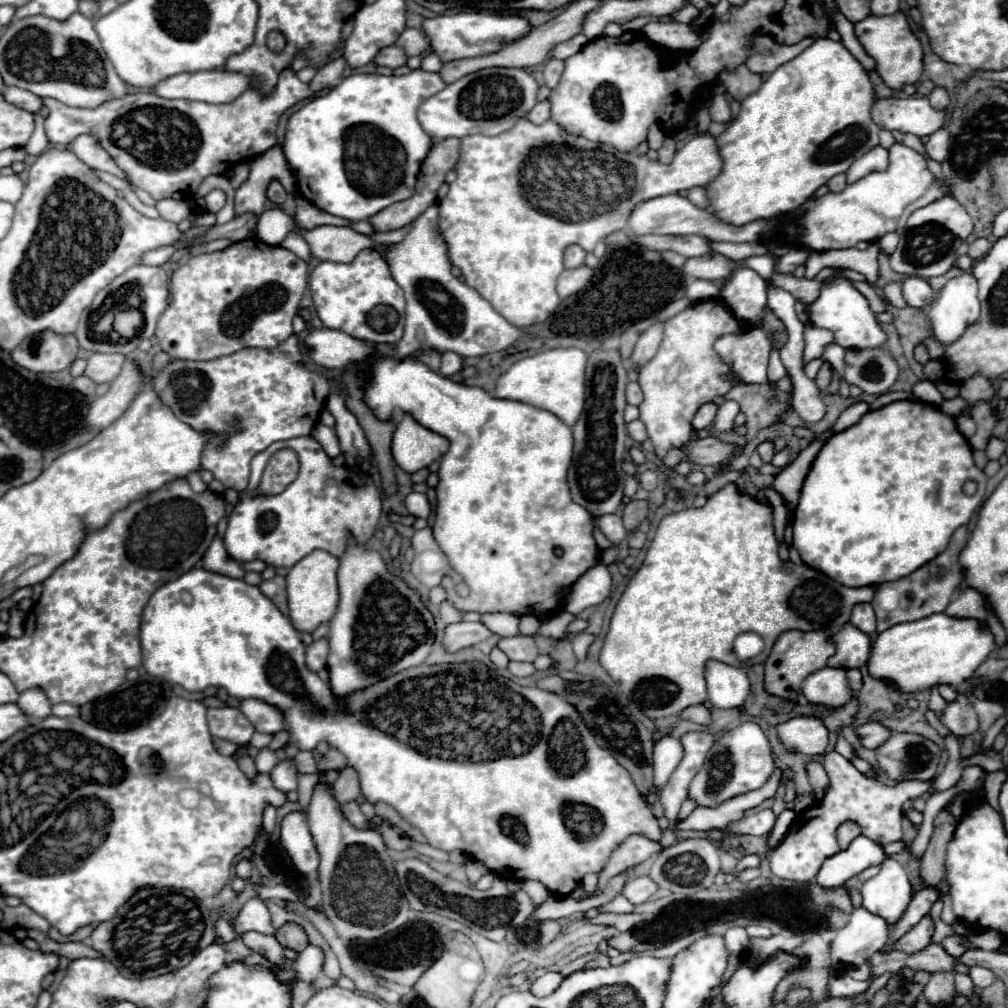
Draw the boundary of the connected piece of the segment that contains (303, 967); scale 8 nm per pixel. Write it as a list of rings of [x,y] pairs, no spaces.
[[[309,944],[303,952],[299,952],[295,968],[297,968],[301,980],[311,982],[311,980],[315,980],[321,974],[321,964],[323,964],[323,952],[321,952],[321,948]]]

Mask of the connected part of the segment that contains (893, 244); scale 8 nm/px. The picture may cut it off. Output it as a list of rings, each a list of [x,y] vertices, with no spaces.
[[[891,232],[891,234],[887,234],[887,236],[883,236],[883,238],[879,240],[879,248],[881,248],[885,254],[893,254],[895,248],[897,248],[897,242],[899,242],[899,236],[897,236],[895,232]]]

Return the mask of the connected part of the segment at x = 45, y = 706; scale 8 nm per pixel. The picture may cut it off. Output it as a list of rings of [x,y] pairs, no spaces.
[[[29,688],[29,690],[21,692],[17,704],[31,718],[47,718],[51,714],[51,702],[45,696],[45,692],[39,688]]]

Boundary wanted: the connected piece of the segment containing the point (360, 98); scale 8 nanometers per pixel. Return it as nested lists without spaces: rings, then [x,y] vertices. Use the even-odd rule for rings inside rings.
[[[413,70],[405,76],[353,74],[343,78],[329,94],[307,102],[289,118],[283,142],[283,152],[297,176],[301,196],[333,216],[355,222],[367,220],[395,202],[409,200],[415,194],[421,162],[433,148],[433,138],[417,120],[417,108],[445,86],[447,84],[439,74],[425,70]],[[355,192],[363,194],[367,200],[355,200]]]

